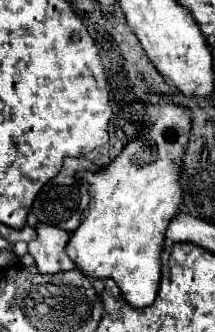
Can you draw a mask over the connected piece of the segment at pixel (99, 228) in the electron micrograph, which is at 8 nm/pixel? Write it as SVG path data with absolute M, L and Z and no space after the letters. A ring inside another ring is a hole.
M151 96L145 116L147 116L147 130L143 132L143 138L133 140L105 170L87 176L87 184L91 188L91 202L87 208L87 216L81 220L79 228L71 232L71 238L65 248L67 256L75 262L77 270L83 272L83 276L97 280L113 280L119 286L125 302L131 304L133 308L151 306L159 290L159 278L161 278L159 254L165 240L169 218L173 218L173 214L179 212L177 208L181 202L179 166L191 130L189 112L179 100L175 102L169 98Z

